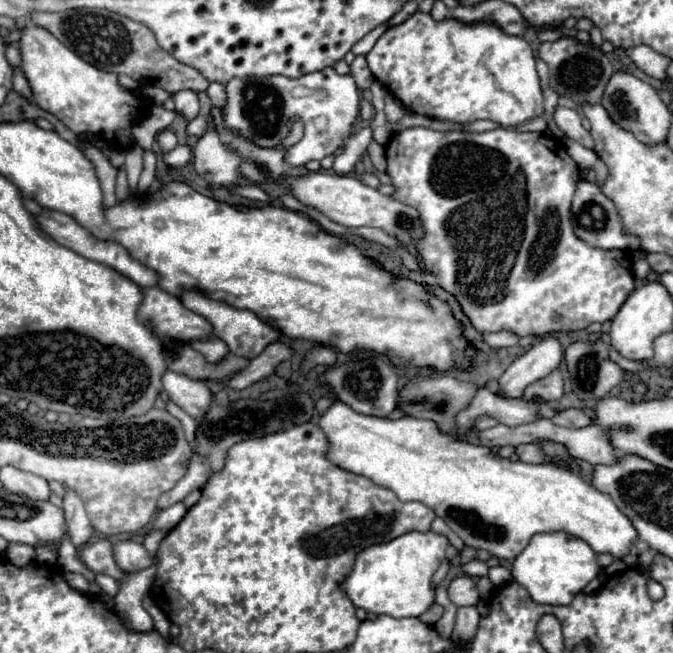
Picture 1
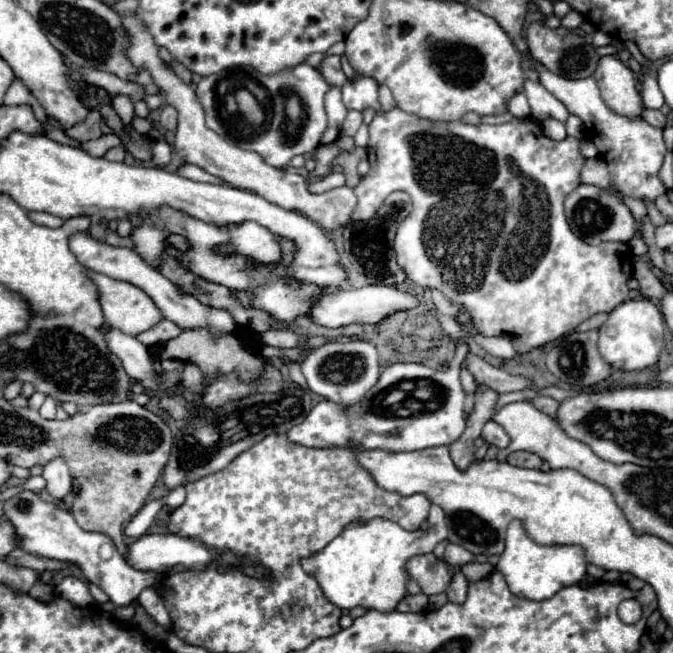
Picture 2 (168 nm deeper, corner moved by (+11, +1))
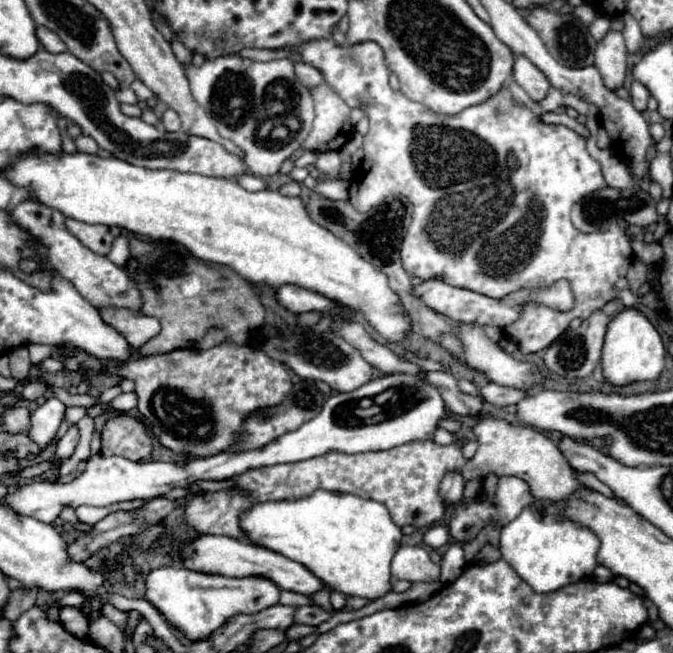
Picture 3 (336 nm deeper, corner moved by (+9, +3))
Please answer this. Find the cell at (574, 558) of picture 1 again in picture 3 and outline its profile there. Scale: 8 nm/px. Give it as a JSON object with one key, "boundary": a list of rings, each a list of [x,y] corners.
{"boundary":[[[552,507],[544,509],[544,515],[536,519],[534,509],[524,509],[512,523],[502,529],[500,535],[500,553],[502,559],[536,591],[550,593],[562,585],[586,579],[596,567],[596,553],[600,541],[586,529],[578,527],[572,521],[558,519]]]}

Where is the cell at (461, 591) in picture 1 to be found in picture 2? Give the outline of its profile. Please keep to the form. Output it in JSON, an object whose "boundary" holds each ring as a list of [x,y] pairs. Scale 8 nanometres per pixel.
{"boundary":[[[432,553],[410,557],[406,561],[404,569],[406,569],[408,577],[416,579],[422,593],[426,593],[426,595],[436,595],[436,593],[446,591],[448,583],[452,581],[452,573],[446,567],[446,563],[438,557],[434,557]]]}

